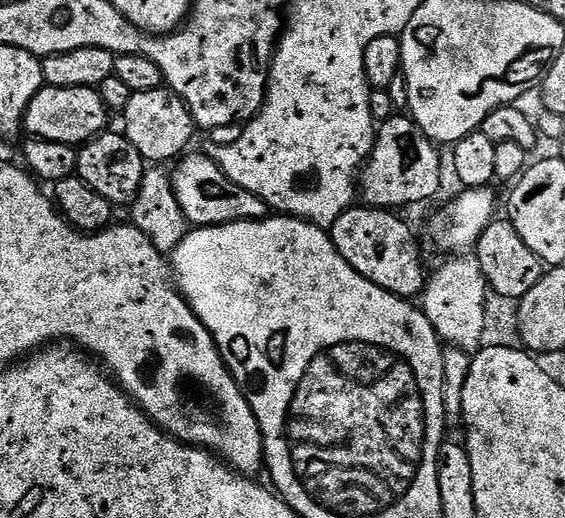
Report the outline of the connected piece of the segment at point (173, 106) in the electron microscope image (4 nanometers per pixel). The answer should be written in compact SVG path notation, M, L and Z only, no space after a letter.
M163 86L156 90L144 90L133 93L124 113L126 128L124 134L140 150L142 159L147 162L174 162L187 151L190 139L196 133L196 125L192 114L181 98L169 88Z

